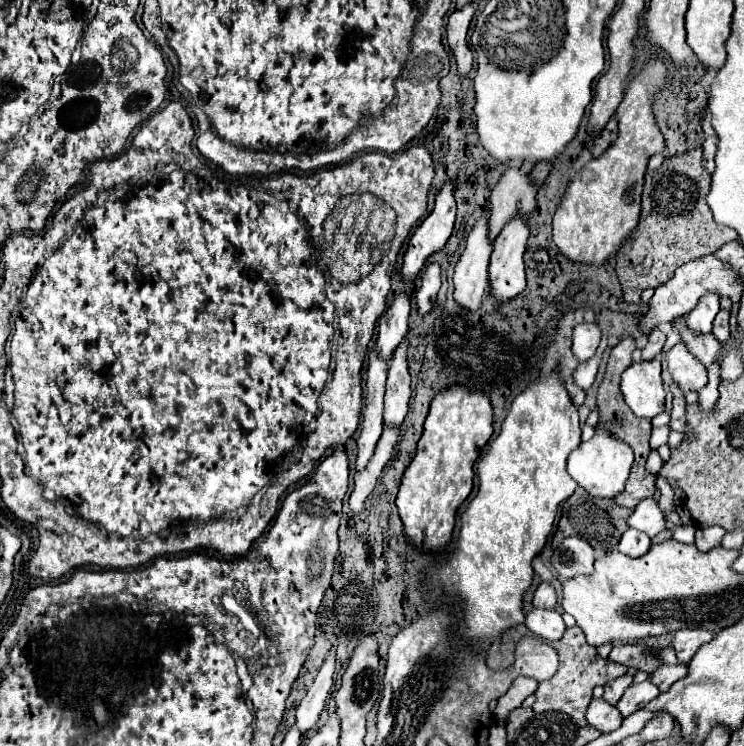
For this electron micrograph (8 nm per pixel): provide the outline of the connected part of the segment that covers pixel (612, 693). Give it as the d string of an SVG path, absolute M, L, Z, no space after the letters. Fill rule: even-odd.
M630 674L612 680L610 684L604 686L604 700L610 702L610 704L616 704L616 702L620 700L620 696L624 694L624 690L626 690L630 684L632 684L632 676L630 676Z

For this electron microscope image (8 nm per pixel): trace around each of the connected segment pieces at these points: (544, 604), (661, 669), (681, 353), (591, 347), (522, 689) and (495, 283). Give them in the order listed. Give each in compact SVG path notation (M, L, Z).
M542 582L534 594L534 606L536 608L548 608L552 610L556 606L556 590L552 584Z
M660 664L660 666L656 668L656 672L650 676L650 682L656 684L656 686L660 688L660 692L668 692L668 688L670 688L676 680L684 678L686 672L688 672L688 668L686 668L684 664L674 664L674 666Z
M682 342L666 352L666 364L674 382L682 390L700 390L708 382L706 366Z
M578 324L572 336L572 352L580 362L588 362L600 344L602 332L596 324Z
M518 676L518 678L514 680L514 684L510 686L510 690L508 690L504 696L500 696L498 706L496 706L496 710L494 710L494 716L496 716L500 722L506 720L506 716L524 702L524 698L528 698L530 694L536 692L536 688L538 688L538 682L536 682L534 678Z
M530 218L510 220L494 240L490 258L490 290L498 300L510 300L526 288L524 252L530 238Z

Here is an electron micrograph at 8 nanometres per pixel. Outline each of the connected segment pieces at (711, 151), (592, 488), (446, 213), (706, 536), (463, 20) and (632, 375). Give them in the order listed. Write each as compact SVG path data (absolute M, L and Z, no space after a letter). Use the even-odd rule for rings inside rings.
M708 136L706 142L702 144L702 148L704 148L704 168L714 168L716 144L718 144L718 138L716 136Z
M596 426L596 434L592 440L582 442L578 450L574 450L568 458L568 474L590 494L598 498L612 498L624 490L624 484L630 476L630 468L634 464L632 448L612 436L606 428Z
M448 180L440 194L436 196L436 206L432 214L420 224L414 236L408 242L408 250L404 254L404 282L414 282L422 266L426 264L428 256L442 250L454 230L456 218L456 180Z
M700 526L696 530L696 542L694 544L698 546L700 552L708 552L708 550L712 550L714 546L718 546L722 542L724 534L726 534L726 530L718 528L718 526L706 526L706 528Z
M470 2L462 8L458 8L450 18L448 18L448 26L446 26L446 38L448 44L456 56L456 64L458 64L458 76L466 76L472 68L472 52L468 48L466 42L466 34L472 22L472 16L476 12L476 4Z
M658 360L630 364L622 374L622 394L638 418L654 418L664 412L662 368Z

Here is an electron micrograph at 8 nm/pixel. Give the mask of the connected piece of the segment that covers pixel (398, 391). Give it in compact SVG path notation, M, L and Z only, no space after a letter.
M404 340L392 356L386 396L384 396L384 424L400 426L408 414L408 402L412 396L410 370L408 370L408 340Z

